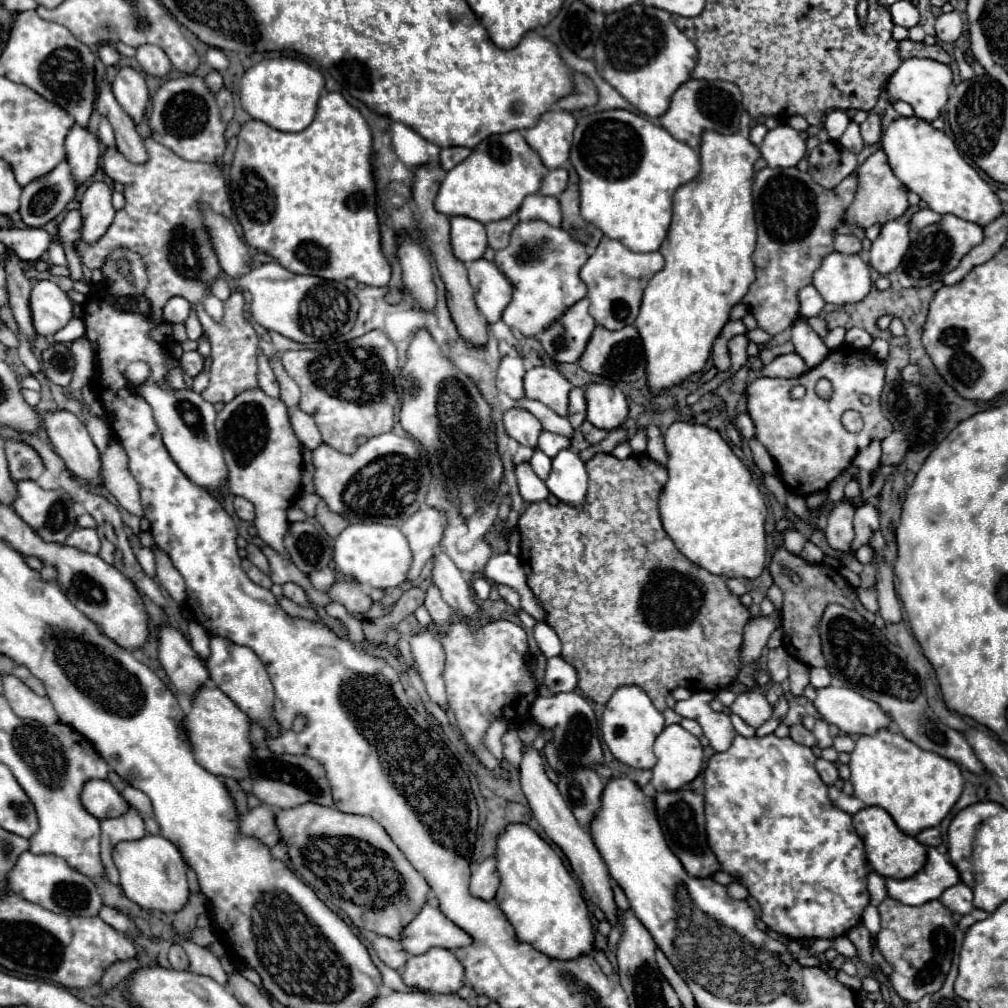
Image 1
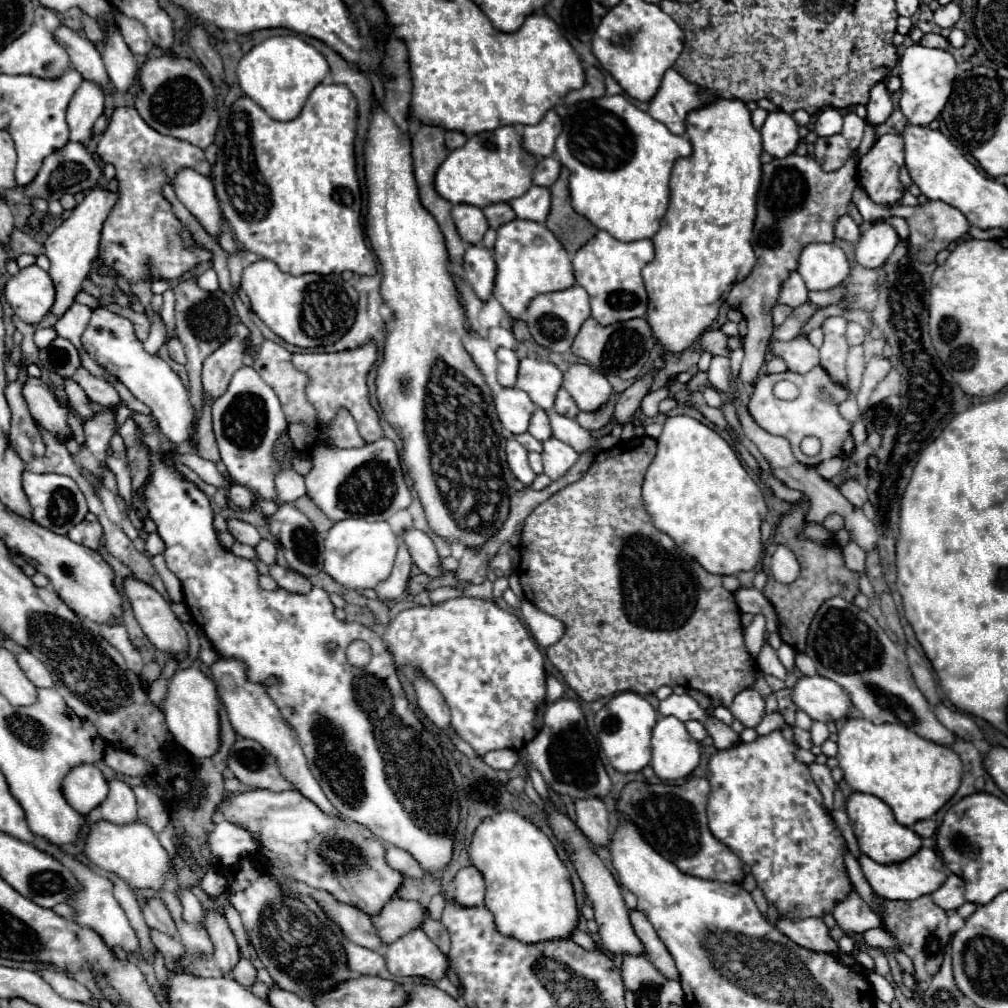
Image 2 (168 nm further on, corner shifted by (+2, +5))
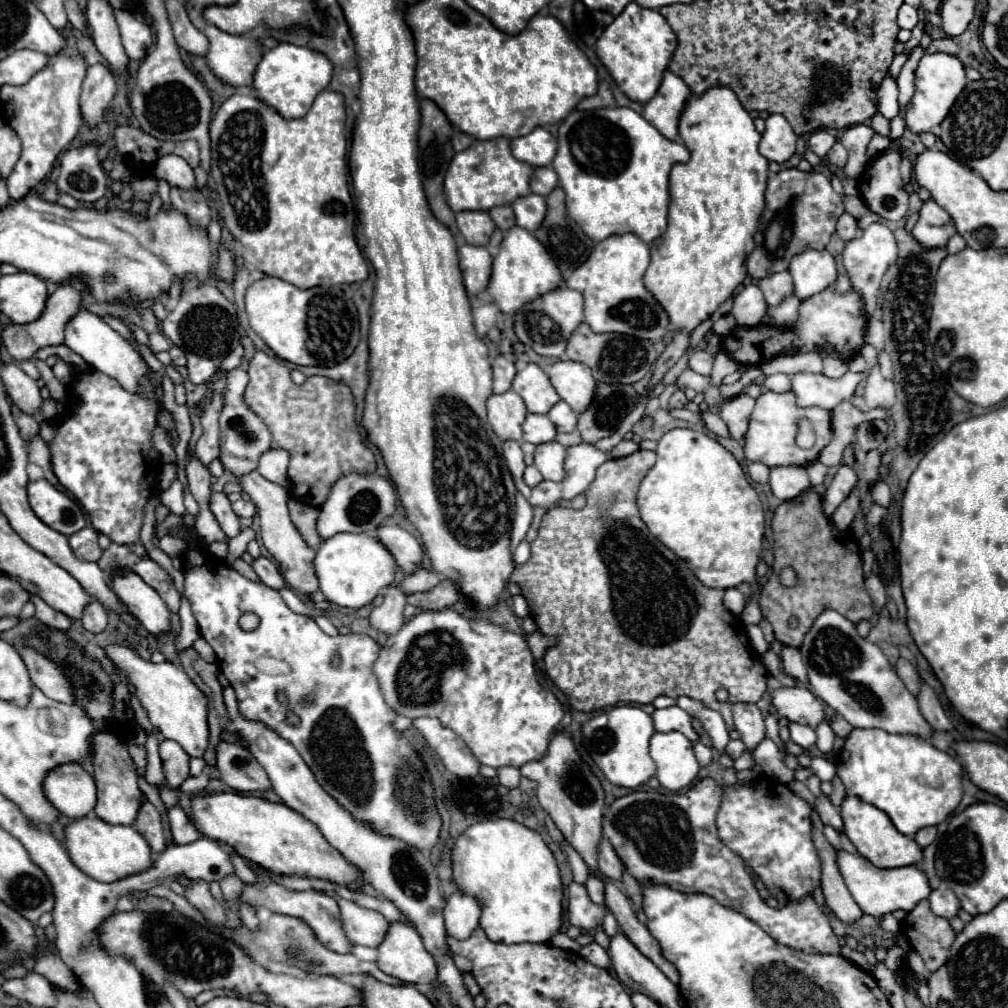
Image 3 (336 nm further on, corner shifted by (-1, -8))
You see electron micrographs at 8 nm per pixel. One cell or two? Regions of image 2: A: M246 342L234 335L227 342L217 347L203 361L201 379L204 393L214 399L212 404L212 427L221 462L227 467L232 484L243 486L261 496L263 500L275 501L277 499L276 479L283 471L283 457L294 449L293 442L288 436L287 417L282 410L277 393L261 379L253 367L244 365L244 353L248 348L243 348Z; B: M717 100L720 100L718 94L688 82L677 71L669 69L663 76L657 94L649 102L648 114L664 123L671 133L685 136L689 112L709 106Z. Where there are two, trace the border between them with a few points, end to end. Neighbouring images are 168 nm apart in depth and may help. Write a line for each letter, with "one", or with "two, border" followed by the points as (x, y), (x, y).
A: two, border (244, 365), (230, 378), (226, 389), (214, 399)
B: one

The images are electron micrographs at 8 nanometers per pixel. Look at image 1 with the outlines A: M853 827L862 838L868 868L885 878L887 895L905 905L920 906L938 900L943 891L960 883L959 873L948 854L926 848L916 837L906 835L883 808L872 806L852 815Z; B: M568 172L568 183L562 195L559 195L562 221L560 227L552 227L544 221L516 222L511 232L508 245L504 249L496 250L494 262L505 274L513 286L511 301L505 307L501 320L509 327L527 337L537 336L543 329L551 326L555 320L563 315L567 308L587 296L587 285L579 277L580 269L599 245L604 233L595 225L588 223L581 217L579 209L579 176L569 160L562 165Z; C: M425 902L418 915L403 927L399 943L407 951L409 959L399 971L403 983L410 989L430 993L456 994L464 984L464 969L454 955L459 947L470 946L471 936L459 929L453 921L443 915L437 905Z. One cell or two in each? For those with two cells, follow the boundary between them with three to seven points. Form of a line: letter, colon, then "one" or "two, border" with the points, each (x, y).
A: two, border (928, 848), (925, 862), (911, 876), (900, 879), (891, 876), (885, 878)
B: two, border (560, 227), (575, 239), (590, 251)
C: two, border (453, 952), (440, 946), (432, 946), (425, 952), (410, 955)

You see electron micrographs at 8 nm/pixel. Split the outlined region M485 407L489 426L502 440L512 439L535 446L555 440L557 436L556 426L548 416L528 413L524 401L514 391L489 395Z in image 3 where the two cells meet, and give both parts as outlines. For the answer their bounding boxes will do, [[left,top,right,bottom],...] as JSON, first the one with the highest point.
[[485,390,528,441],[521,413,557,446]]

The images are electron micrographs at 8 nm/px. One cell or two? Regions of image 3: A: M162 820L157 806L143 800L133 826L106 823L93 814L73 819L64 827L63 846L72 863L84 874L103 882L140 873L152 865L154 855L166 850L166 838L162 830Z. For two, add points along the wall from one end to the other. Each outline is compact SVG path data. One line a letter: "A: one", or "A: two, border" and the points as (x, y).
A: two, border (133, 825), (145, 840), (154, 854)

